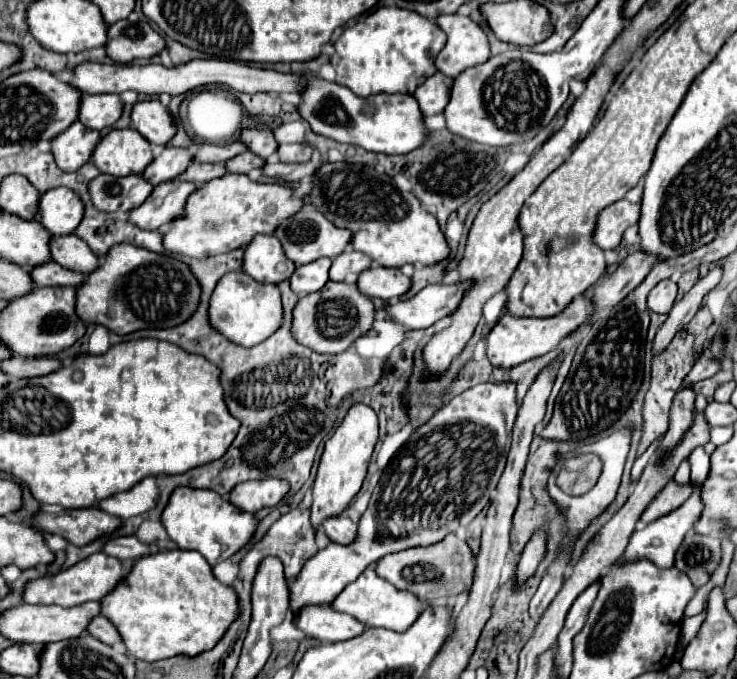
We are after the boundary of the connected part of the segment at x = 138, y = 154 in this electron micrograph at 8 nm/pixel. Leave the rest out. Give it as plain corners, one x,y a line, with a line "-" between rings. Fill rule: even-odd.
114,129
100,139
92,153
94,165
108,175
128,177
142,175
152,163
154,151
136,129

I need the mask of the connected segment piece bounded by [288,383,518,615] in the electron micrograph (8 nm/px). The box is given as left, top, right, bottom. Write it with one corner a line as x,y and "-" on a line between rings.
482,383
456,395
448,405
418,427
408,443
400,447
390,467
384,473
382,489
370,497
370,505
358,523
358,539
352,545
328,545
306,561
290,587
290,611
298,615
306,605
330,605
344,589
344,585
358,579
358,575
388,553
396,553
416,545
438,543
448,533
466,527
490,501
492,491
504,471
508,445
512,441
512,427
518,415
516,385
514,383

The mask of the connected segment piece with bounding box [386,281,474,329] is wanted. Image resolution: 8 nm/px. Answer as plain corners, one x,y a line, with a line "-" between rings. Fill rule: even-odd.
472,281
428,285
412,299
386,305
386,311
394,321
400,321
408,329
426,329
442,317
452,315
458,309
464,293
472,287

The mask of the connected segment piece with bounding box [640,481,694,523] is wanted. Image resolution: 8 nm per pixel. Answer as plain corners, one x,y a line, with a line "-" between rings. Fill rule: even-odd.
668,481
666,489
662,489
660,495
656,495
656,497
652,499
652,503
646,507
646,511
642,513
640,519
642,519
644,523
652,523
652,521
660,519
662,515
678,509
678,507
692,495
692,491
694,491
692,483
680,485
680,483
676,483
676,481

